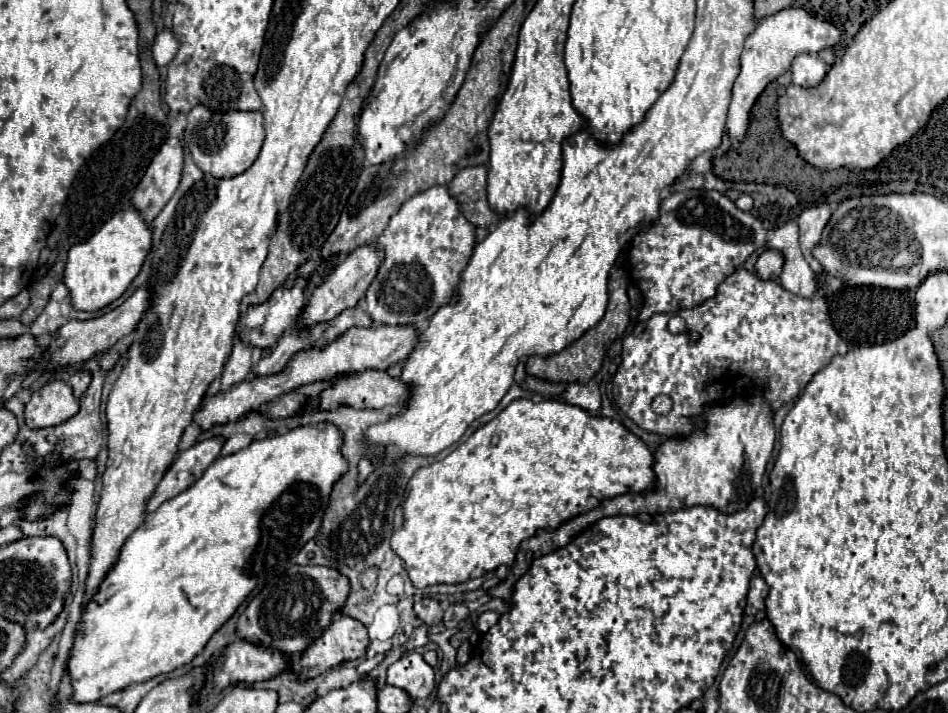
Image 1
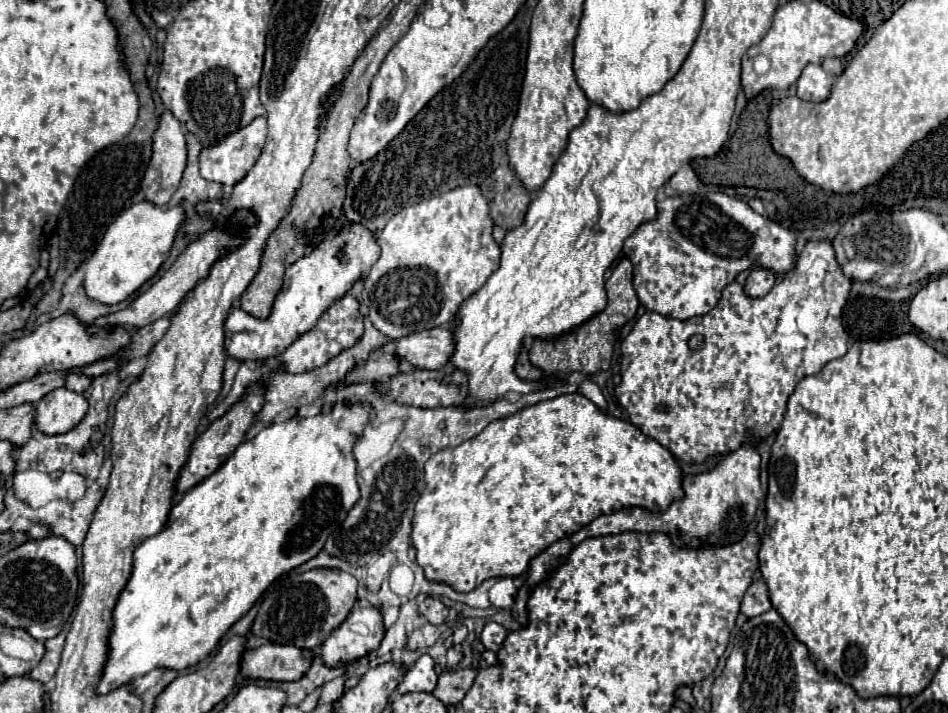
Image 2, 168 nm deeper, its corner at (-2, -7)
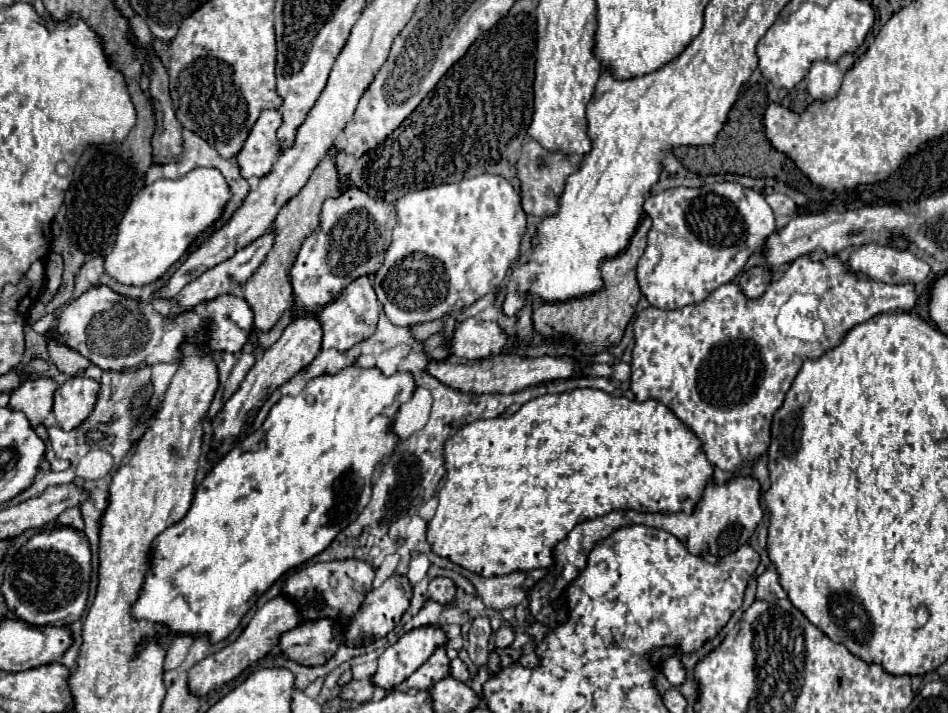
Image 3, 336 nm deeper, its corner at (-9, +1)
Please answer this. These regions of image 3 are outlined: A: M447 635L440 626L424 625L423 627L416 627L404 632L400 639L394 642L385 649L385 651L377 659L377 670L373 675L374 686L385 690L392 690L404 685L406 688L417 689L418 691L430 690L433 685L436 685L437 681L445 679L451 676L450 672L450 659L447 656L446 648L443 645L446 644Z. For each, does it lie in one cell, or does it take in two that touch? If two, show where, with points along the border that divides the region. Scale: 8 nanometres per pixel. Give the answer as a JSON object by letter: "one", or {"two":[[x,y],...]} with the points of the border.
{"A":{"two":[[442,646],[440,645],[416,668],[404,680],[404,684]]}}

